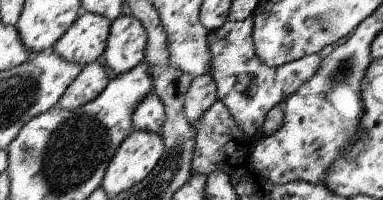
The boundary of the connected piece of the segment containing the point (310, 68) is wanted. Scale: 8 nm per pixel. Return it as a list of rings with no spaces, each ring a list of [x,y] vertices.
[[[247,17],[242,21],[225,21],[219,29],[212,30],[208,37],[212,51],[212,69],[210,75],[216,84],[217,99],[228,106],[232,117],[239,123],[239,130],[254,140],[259,136],[264,118],[281,100],[289,97],[305,85],[320,70],[323,59],[319,54],[310,54],[296,61],[273,67],[257,56],[253,33],[255,19]]]

